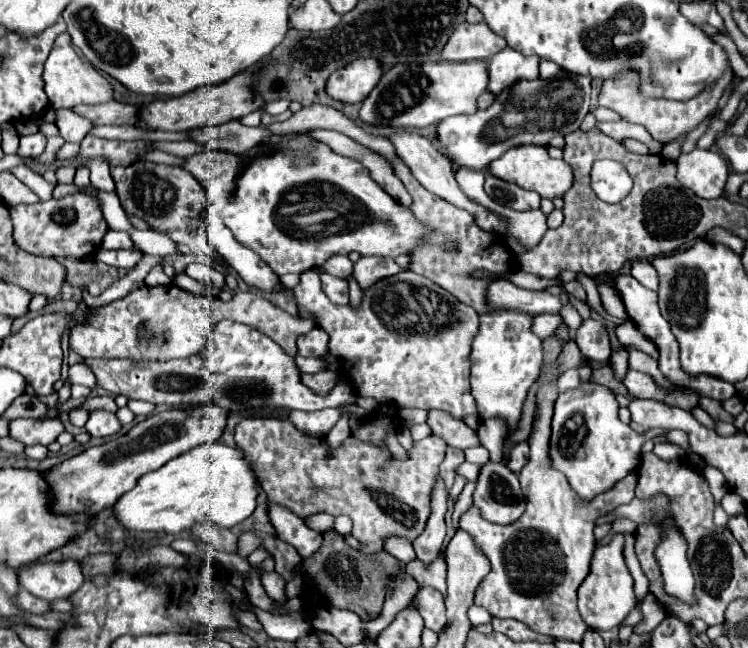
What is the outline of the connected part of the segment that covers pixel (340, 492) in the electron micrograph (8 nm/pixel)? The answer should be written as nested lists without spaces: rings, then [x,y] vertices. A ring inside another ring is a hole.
[[[244,419],[236,425],[234,441],[250,461],[252,471],[256,473],[258,483],[266,491],[268,499],[286,505],[300,517],[322,511],[330,515],[348,515],[352,519],[352,535],[362,543],[360,553],[368,555],[384,551],[384,543],[388,537],[404,537],[408,541],[414,541],[424,531],[430,515],[436,477],[440,475],[440,463],[444,461],[448,447],[444,439],[436,439],[436,435],[430,435],[414,443],[408,461],[398,461],[390,459],[388,451],[382,451],[356,437],[348,437],[338,449],[332,451],[330,459],[326,459],[326,441],[300,433],[288,419]]]

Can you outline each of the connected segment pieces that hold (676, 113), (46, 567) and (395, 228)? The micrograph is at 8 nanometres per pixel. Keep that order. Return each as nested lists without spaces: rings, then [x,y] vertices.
[[[728,71],[714,87],[702,91],[698,97],[692,97],[688,101],[668,101],[668,99],[650,99],[650,97],[642,97],[638,93],[638,81],[636,81],[636,75],[632,73],[626,73],[618,79],[612,79],[612,81],[606,81],[602,85],[602,91],[600,91],[600,105],[602,107],[608,107],[616,113],[622,115],[622,119],[630,121],[630,123],[640,123],[644,125],[650,135],[662,143],[666,141],[674,141],[674,139],[680,139],[682,135],[694,131],[698,127],[698,123],[702,123],[706,117],[710,117],[716,107],[718,107],[718,99],[722,97],[726,85],[730,83],[732,79],[732,71]]]
[[[68,559],[62,563],[38,563],[34,567],[24,567],[18,573],[18,583],[36,597],[56,601],[70,599],[72,593],[84,585],[84,575],[80,565]]]
[[[318,141],[318,143],[312,143],[312,145],[308,147],[308,151],[310,151],[310,155],[312,155],[316,161],[310,163],[310,161],[304,157],[302,161],[298,161],[298,167],[292,165],[294,161],[292,161],[290,157],[286,157],[286,155],[278,153],[278,151],[270,153],[268,157],[250,161],[250,163],[244,167],[244,171],[242,171],[244,175],[240,175],[240,179],[238,179],[238,187],[236,187],[234,197],[228,198],[227,204],[223,209],[224,211],[222,211],[222,216],[224,214],[222,217],[223,222],[228,225],[228,229],[234,233],[234,237],[236,237],[240,243],[244,243],[244,247],[256,251],[256,253],[260,255],[260,259],[264,259],[264,263],[268,263],[268,267],[272,267],[272,271],[276,271],[278,275],[282,275],[282,273],[302,273],[302,271],[306,271],[308,267],[320,267],[332,253],[348,255],[350,251],[358,251],[360,255],[378,255],[378,257],[410,255],[410,251],[414,251],[416,247],[420,247],[420,245],[424,243],[424,239],[432,235],[432,227],[420,223],[420,221],[412,215],[410,207],[404,207],[402,203],[394,201],[384,189],[380,189],[380,185],[370,177],[370,171],[368,171],[360,161],[350,159],[350,157],[342,157],[342,155],[336,155],[328,145],[324,145],[324,143],[320,143],[320,141]]]

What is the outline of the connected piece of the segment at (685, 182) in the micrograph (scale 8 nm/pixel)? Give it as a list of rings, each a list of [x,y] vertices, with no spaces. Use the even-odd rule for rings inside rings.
[[[694,149],[678,157],[678,181],[682,187],[692,189],[698,197],[716,199],[724,193],[728,163],[714,149]]]

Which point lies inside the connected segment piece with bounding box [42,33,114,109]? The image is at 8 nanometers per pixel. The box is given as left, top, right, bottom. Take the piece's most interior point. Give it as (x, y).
(69, 82)

